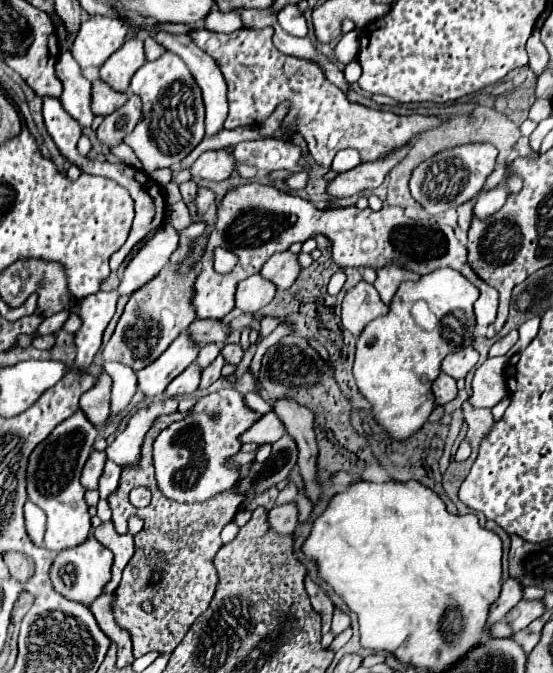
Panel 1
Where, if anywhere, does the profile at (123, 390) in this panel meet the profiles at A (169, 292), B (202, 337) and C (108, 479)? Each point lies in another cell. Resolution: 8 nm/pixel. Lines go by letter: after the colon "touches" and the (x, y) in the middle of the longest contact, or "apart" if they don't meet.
A: touches (122, 363)
B: apart
C: apart

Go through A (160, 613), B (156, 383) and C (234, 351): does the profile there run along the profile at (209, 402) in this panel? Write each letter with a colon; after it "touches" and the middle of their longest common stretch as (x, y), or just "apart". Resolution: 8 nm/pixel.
A: touches (156, 479)
B: apart
C: apart

